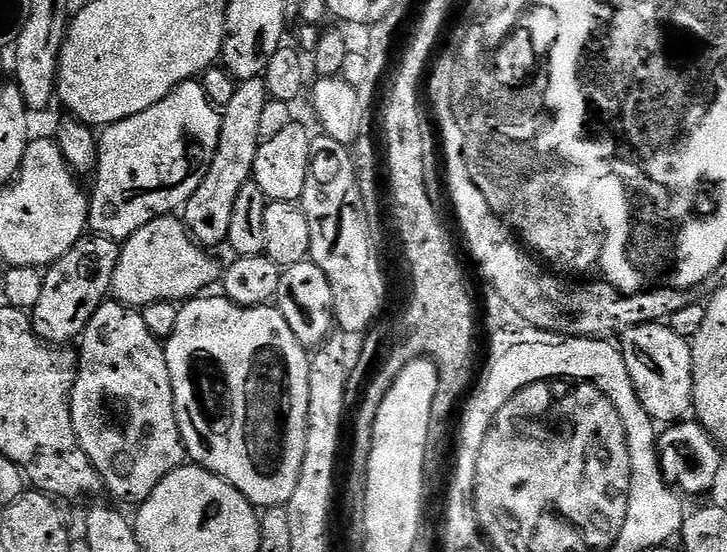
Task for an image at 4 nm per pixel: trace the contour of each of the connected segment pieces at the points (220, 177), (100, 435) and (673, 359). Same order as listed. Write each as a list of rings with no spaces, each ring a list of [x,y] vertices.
[[[259,76],[242,80],[237,83],[234,90],[234,98],[224,109],[220,121],[222,130],[218,134],[218,150],[214,154],[214,162],[210,162],[210,170],[206,170],[206,178],[202,178],[202,183],[198,185],[198,190],[185,202],[182,209],[182,219],[184,227],[187,228],[193,240],[205,250],[216,250],[219,244],[223,245],[230,234],[230,218],[234,218],[234,202],[238,202],[238,190],[246,186],[252,180],[252,171],[254,170],[254,158],[258,158],[258,150],[262,143],[260,138],[260,125],[262,119],[262,110],[266,102],[270,99],[263,79]]]
[[[115,298],[105,299],[94,318],[84,327],[78,341],[78,367],[72,391],[72,421],[78,442],[98,470],[107,495],[139,506],[175,468],[185,463],[184,439],[180,436],[170,370],[166,366],[164,344],[146,330],[143,311],[128,308]]]
[[[660,322],[635,324],[619,333],[618,347],[626,362],[630,382],[653,421],[671,426],[692,412],[692,345]]]

